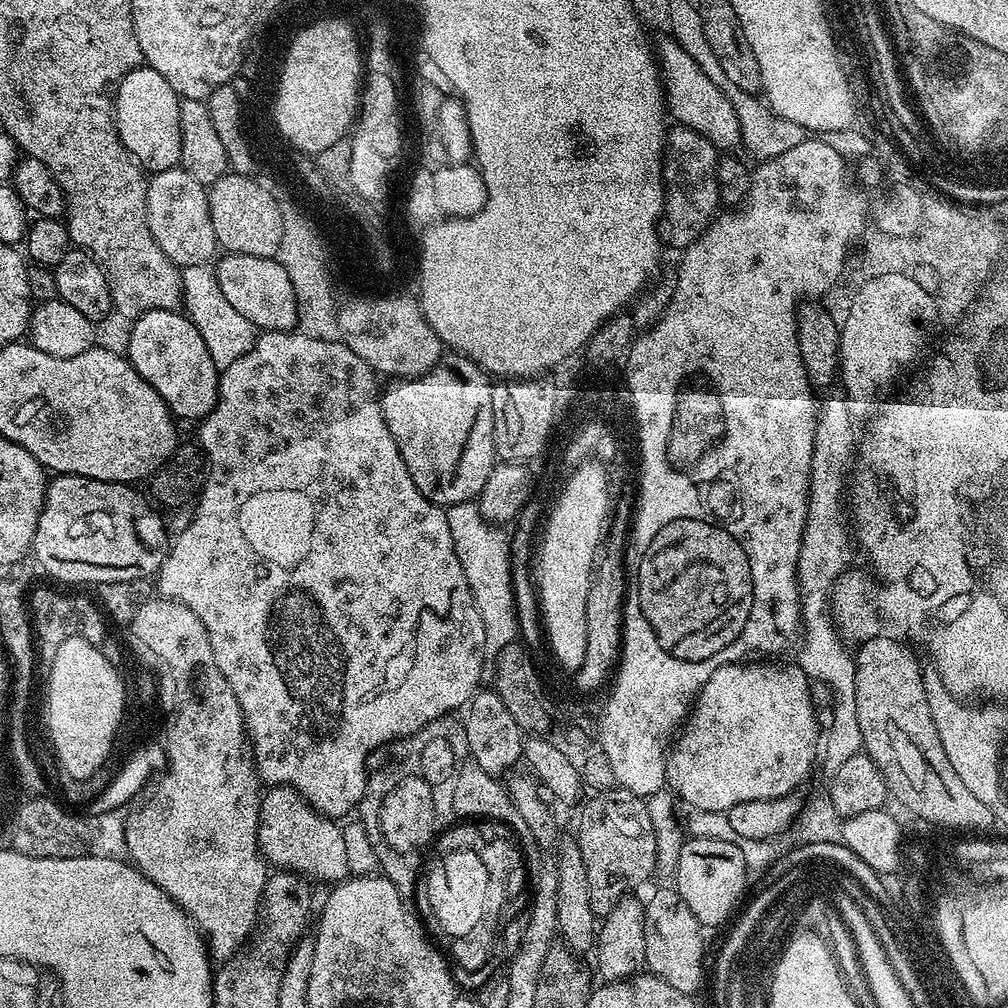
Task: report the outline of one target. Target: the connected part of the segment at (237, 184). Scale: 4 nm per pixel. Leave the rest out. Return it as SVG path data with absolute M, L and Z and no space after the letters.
M225 174L208 188L210 222L214 222L216 243L225 253L254 254L275 257L283 234L281 201L262 190L252 176Z

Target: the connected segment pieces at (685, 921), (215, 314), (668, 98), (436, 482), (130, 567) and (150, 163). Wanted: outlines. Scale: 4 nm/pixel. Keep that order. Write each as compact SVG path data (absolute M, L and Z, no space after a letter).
M675 887L660 888L652 897L647 897L644 906L644 925L646 926L647 971L675 990L696 994L704 980L704 935L705 929L694 918L690 906L682 902Z
M211 263L199 264L183 269L180 274L184 298L183 311L188 319L194 322L198 334L202 334L202 342L206 342L206 350L210 350L210 358L214 358L214 366L222 370L234 362L234 358L242 358L242 354L256 345L258 329L252 325L250 318L242 318L226 298L222 298L222 290L218 286L215 267Z
M665 38L655 41L654 55L660 66L660 78L664 85L664 103L669 117L673 116L676 124L684 124L698 134L702 134L721 153L728 154L731 148L741 147L737 105L706 74L702 74L702 66L686 54L686 50L677 40Z
M460 358L456 364L456 372L444 367L434 367L422 376L393 379L389 383L392 385L380 392L380 409L390 430L390 438L394 438L410 470L410 478L414 478L414 486L422 490L422 494L431 504L451 506L466 504L479 497L482 486L486 486L486 478L490 478L490 470L498 462L498 457L495 452L495 420L492 409L494 384L489 373L467 358Z
M56 474L47 481L44 505L32 539L31 555L53 576L64 584L91 584L147 580L160 571L170 547L165 517L155 512L153 501L130 484L115 484L85 476Z
M141 66L130 70L114 88L114 123L120 141L126 146L145 173L155 174L170 170L180 163L182 154L181 97L158 74L158 70Z

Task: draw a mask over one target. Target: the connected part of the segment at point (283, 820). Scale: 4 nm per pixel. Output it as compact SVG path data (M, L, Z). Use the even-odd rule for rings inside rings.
M272 786L267 791L260 797L260 824L256 827L260 854L265 861L273 869L297 872L312 882L349 879L343 827L335 819L320 815L290 787Z

